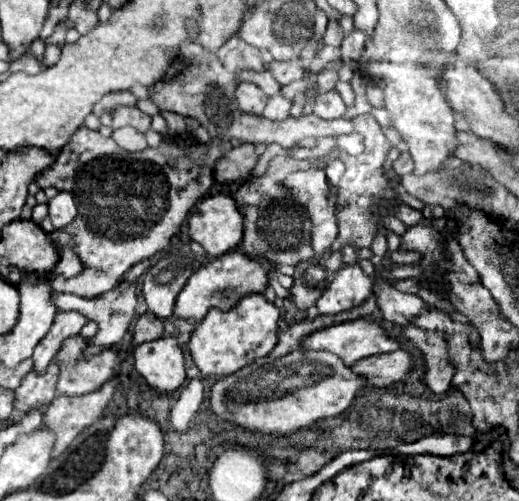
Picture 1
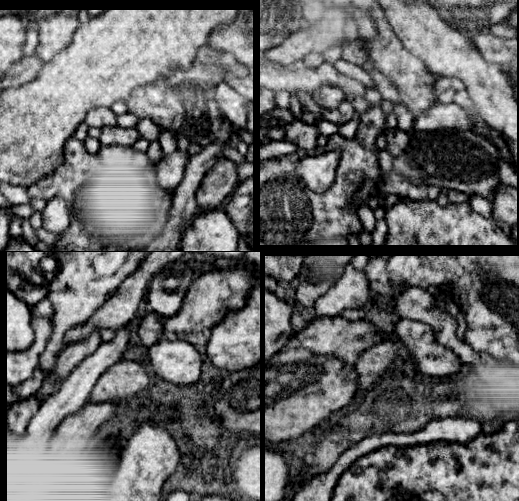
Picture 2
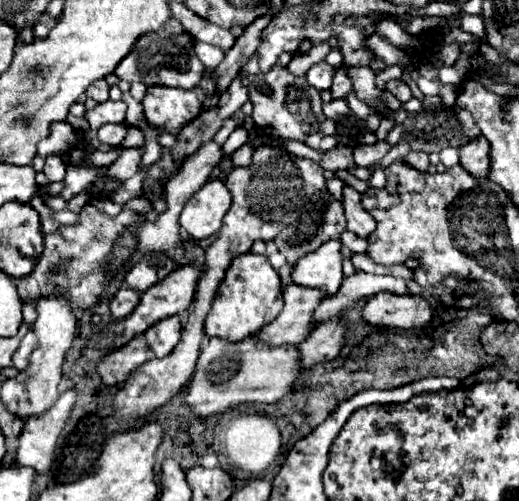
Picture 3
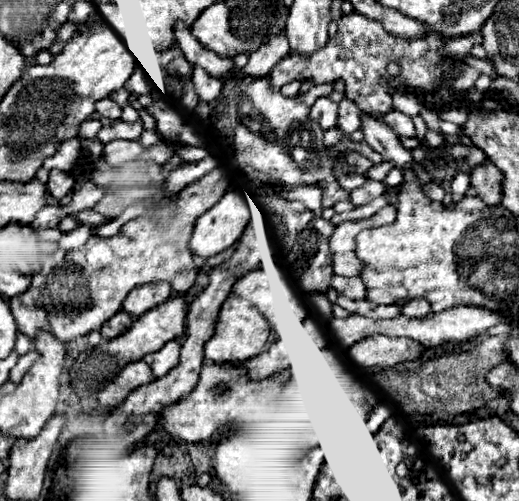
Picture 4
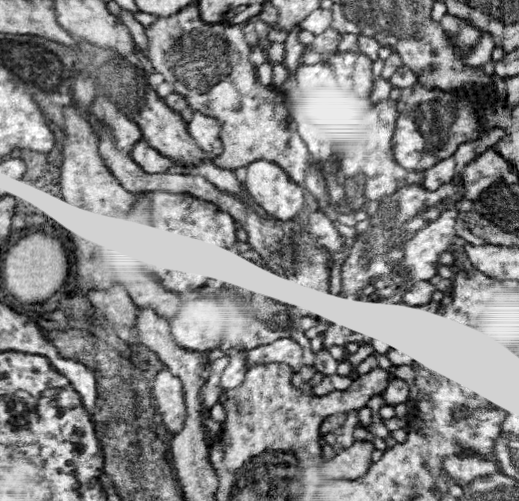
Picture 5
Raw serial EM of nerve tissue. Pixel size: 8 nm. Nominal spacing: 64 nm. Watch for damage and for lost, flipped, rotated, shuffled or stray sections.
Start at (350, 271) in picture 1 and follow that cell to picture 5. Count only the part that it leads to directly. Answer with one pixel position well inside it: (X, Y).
(199, 325)

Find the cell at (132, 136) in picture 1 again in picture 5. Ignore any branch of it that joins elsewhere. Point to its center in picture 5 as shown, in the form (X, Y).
(342, 66)

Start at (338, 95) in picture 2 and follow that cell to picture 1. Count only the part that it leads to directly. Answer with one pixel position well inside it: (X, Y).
(330, 106)

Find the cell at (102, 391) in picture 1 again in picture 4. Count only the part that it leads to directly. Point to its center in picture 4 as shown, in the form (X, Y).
(27, 466)

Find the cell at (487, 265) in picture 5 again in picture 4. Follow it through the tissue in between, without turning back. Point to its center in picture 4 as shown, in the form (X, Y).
(308, 28)

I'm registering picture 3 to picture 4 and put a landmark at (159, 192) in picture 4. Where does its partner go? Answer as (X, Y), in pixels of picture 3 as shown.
(141, 179)

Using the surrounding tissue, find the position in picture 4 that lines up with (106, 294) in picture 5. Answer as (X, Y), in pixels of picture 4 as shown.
(272, 390)

